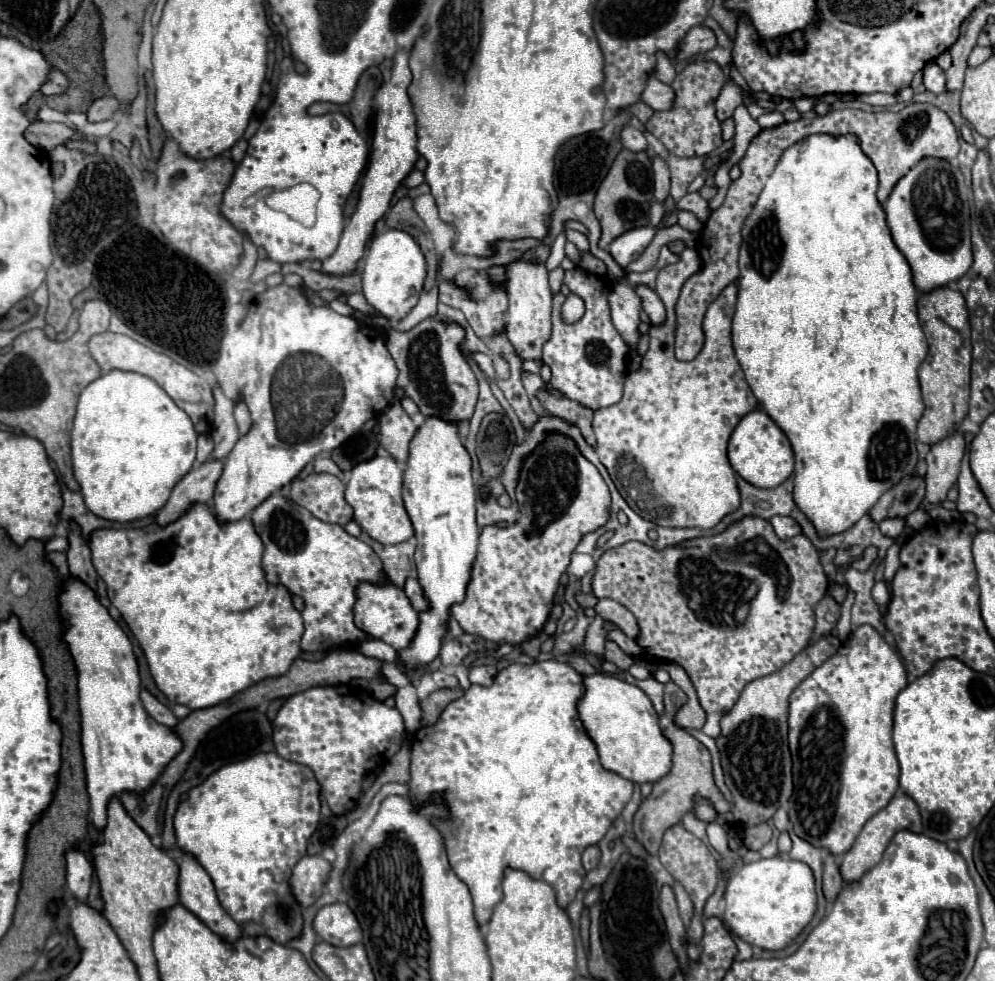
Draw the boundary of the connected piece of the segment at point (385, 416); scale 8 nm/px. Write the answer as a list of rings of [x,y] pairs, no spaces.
[[[395,400],[383,414],[379,416],[379,444],[399,462],[405,464],[409,458],[409,442],[415,436],[417,426],[413,424],[411,416],[403,410],[401,402]]]

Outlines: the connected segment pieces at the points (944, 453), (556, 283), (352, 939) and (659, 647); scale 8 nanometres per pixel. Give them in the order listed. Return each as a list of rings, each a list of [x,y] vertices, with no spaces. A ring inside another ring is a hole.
[[[957,432],[947,436],[945,440],[931,446],[927,454],[927,494],[925,500],[931,504],[939,504],[947,500],[949,488],[957,482],[959,464],[965,452],[965,440]]]
[[[555,268],[553,272],[549,272],[549,284],[551,284],[551,292],[559,294],[561,292],[561,284],[563,284],[563,268]]]
[[[347,904],[323,906],[313,922],[315,932],[321,940],[333,946],[353,946],[361,942],[361,926]]]
[[[745,516],[717,536],[695,538],[663,550],[641,542],[611,548],[599,558],[591,588],[597,598],[613,598],[633,612],[641,630],[637,644],[643,648],[645,660],[673,662],[687,672],[699,704],[707,712],[703,730],[707,736],[717,738],[721,716],[733,708],[745,684],[777,672],[807,646],[815,628],[813,608],[827,594],[829,582],[807,536],[797,534],[789,540],[779,540],[767,520]]]

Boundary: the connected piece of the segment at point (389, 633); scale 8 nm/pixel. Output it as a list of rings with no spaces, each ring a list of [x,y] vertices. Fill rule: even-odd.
[[[359,582],[355,588],[355,598],[357,600],[353,606],[353,620],[359,630],[363,630],[371,638],[391,644],[395,650],[407,648],[411,644],[411,638],[415,636],[415,630],[419,626],[419,616],[413,610],[403,588],[399,588],[391,582],[383,582],[383,584]]]

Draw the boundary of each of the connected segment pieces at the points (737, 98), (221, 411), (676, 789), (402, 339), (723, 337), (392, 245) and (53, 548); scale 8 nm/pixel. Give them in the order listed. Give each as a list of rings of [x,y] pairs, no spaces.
[[[729,80],[729,82],[723,86],[723,90],[721,90],[719,98],[715,100],[717,118],[719,118],[721,122],[723,122],[723,120],[727,120],[727,118],[731,118],[733,110],[735,110],[739,104],[743,104],[745,96],[747,96],[747,94],[743,92],[743,88],[741,88],[741,86],[737,86],[733,80]]]
[[[219,386],[213,388],[213,394],[215,394],[215,422],[213,422],[213,434],[211,434],[215,440],[213,458],[225,458],[235,446],[235,442],[239,440],[237,424],[233,418],[235,402],[229,400]]]
[[[677,708],[665,710],[665,714],[661,716],[661,732],[673,746],[673,766],[671,766],[669,774],[665,774],[659,782],[653,784],[651,794],[641,802],[639,810],[633,816],[633,834],[637,836],[639,842],[643,842],[647,852],[653,856],[657,854],[657,850],[661,846],[661,838],[665,834],[665,820],[667,820],[667,828],[671,828],[673,824],[679,824],[683,814],[687,814],[695,806],[697,798],[709,798],[717,808],[721,804],[721,794],[719,794],[719,790],[713,782],[713,774],[711,774],[711,756],[699,740],[695,740],[685,730],[675,726],[675,722],[673,722],[675,712],[677,712]]]
[[[427,318],[407,332],[389,330],[387,334],[387,348],[399,368],[397,386],[403,388],[409,398],[413,398],[425,418],[435,416],[461,426],[469,424],[475,412],[479,384],[461,354],[459,346],[463,342],[463,336],[465,332],[461,326],[441,322],[437,318]]]
[[[685,250],[677,264],[665,266],[657,276],[657,294],[667,308],[667,322],[649,328],[649,350],[643,356],[641,368],[627,376],[625,392],[619,404],[607,410],[597,410],[593,430],[599,440],[599,460],[607,468],[613,484],[623,500],[649,522],[673,528],[713,528],[719,520],[739,508],[739,490],[735,472],[727,460],[727,442],[737,422],[757,408],[757,398],[751,388],[745,392],[745,376],[731,346],[731,318],[735,314],[737,286],[729,284],[703,318],[705,344],[695,360],[679,362],[675,358],[675,302],[683,282],[701,268],[695,250]]]
[[[389,228],[373,238],[369,252],[363,260],[363,294],[379,314],[383,314],[391,322],[405,318],[409,310],[417,304],[419,290],[423,290],[423,282],[425,258],[411,234],[407,234],[405,230]]]
[[[53,537],[51,540],[45,544],[45,552],[66,552],[68,549],[69,543],[67,538],[63,537]]]

